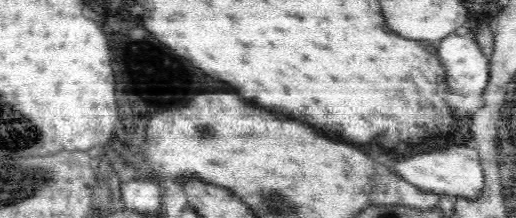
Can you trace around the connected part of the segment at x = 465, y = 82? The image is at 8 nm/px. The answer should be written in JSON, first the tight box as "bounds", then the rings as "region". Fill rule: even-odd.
{"bounds":[436,35,489,95],"region":[[[447,35],[436,43],[440,65],[449,91],[481,95],[489,78],[489,56],[484,55],[472,35]]]}

